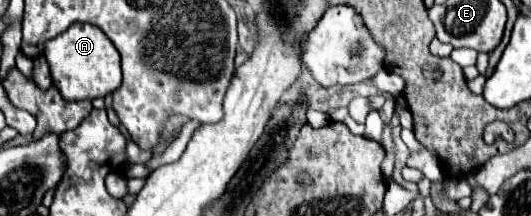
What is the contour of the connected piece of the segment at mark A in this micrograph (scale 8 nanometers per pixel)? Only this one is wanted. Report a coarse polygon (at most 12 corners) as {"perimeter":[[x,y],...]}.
{"perimeter":[[75,23],[43,51],[67,101],[121,85],[121,57],[99,27]]}

